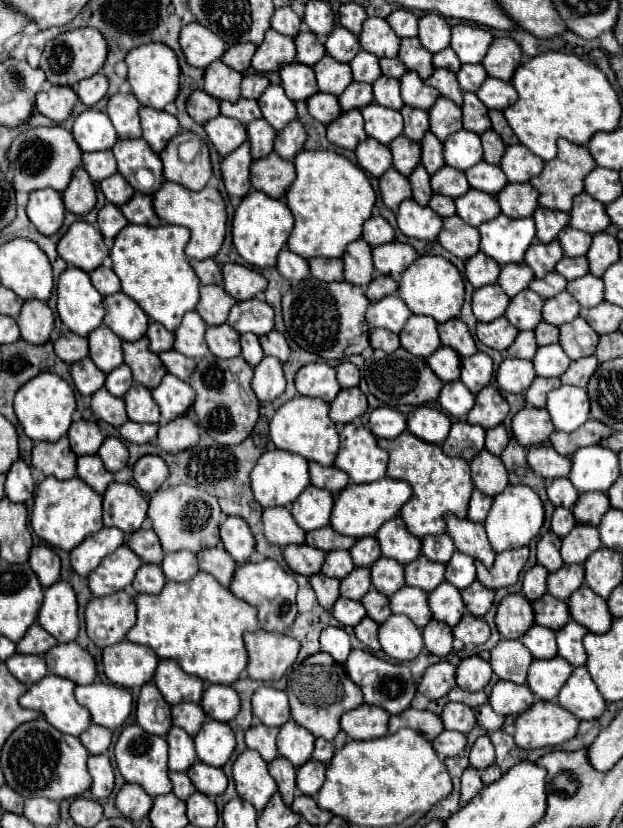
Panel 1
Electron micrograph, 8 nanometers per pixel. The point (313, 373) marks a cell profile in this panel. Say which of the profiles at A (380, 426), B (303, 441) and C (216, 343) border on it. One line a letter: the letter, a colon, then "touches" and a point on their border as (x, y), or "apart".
A: apart
B: touches (314, 397)
C: apart

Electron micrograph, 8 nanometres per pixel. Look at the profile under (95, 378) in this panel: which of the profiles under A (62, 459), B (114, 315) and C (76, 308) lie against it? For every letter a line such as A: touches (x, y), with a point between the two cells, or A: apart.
A: apart
B: apart
C: apart

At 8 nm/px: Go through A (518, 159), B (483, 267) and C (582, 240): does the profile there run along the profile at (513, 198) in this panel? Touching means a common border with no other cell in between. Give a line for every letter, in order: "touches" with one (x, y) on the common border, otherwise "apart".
A: touches (518, 182)
B: apart
C: apart

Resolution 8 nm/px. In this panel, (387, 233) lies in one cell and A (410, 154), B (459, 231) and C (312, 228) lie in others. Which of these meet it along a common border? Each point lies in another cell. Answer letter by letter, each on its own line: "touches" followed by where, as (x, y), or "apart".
A: apart
B: apart
C: touches (363, 224)

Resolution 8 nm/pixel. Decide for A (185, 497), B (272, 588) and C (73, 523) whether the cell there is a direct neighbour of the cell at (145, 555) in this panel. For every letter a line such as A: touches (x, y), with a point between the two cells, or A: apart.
A: touches (158, 540)
B: apart
C: apart

